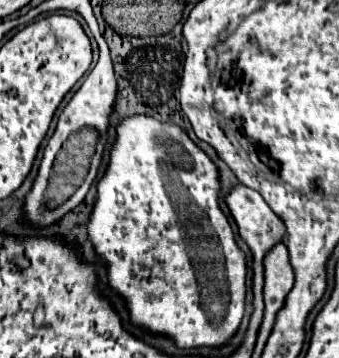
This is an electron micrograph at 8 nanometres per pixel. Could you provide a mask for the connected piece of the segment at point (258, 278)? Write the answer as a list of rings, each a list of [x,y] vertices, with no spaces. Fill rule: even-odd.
[[[235,185],[225,197],[223,197],[225,205],[229,207],[231,217],[235,219],[237,227],[239,227],[239,235],[241,239],[247,243],[247,247],[251,249],[251,257],[253,257],[253,287],[255,287],[255,305],[263,305],[263,297],[261,297],[261,289],[263,289],[263,255],[267,251],[267,247],[273,247],[275,243],[279,243],[285,237],[285,225],[283,221],[271,211],[271,207],[265,203],[265,199],[245,187],[245,185]]]

